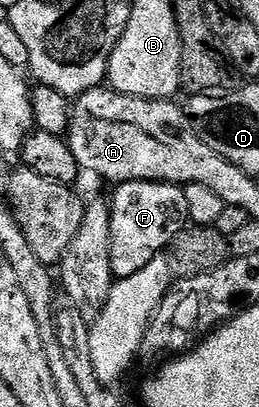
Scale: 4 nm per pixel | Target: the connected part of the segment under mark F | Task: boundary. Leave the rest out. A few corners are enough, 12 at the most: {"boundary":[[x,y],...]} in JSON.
{"boundary":[[122,181],[110,196],[110,263],[142,271],[189,224],[183,188]]}

